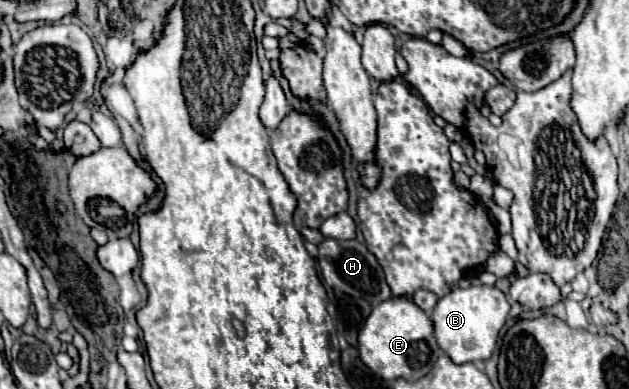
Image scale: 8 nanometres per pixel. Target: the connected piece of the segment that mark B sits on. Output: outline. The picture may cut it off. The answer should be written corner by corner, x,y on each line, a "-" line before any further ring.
470,286
454,288
450,294
442,296
430,316
434,324
434,338
438,346
450,356
454,364
488,360
496,348
500,328
510,312
508,298
494,286

